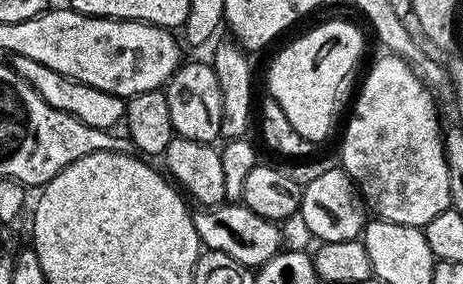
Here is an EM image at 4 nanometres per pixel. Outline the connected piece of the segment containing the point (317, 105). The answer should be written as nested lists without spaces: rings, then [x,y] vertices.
[[[325,21],[310,33],[297,37],[277,58],[269,69],[268,96],[283,107],[291,127],[303,135],[303,139],[320,143],[329,137],[333,129],[333,116],[337,113],[337,92],[349,77],[349,72],[361,57],[365,41],[361,33],[349,21]]]

